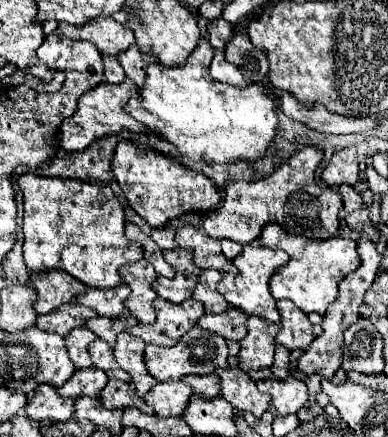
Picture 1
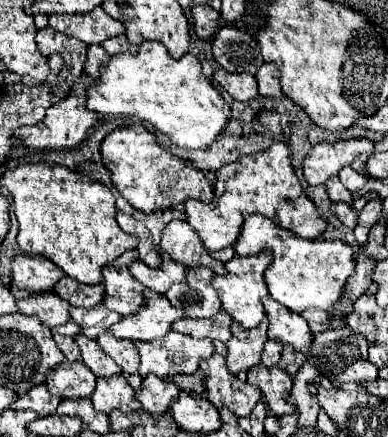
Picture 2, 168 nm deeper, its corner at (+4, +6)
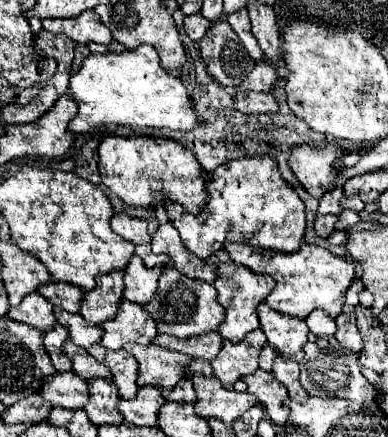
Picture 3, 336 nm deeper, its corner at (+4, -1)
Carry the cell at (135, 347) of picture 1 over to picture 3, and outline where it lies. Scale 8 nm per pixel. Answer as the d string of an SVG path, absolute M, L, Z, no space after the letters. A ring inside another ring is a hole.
M94 344L92 348L88 348L88 354L94 356L98 362L102 362L110 372L112 372L112 380L118 386L118 396L130 400L132 396L136 396L138 386L136 386L136 360L132 360L132 356L128 356L128 352L124 350L106 350L100 344Z

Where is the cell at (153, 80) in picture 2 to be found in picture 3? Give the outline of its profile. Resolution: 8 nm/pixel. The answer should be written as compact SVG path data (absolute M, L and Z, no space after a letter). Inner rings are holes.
M138 46L122 54L90 54L82 60L82 68L70 78L70 96L78 104L78 114L70 120L72 134L84 134L92 128L118 124L140 128L172 128L190 130L196 124L192 98L180 78L160 68L160 58L152 46Z

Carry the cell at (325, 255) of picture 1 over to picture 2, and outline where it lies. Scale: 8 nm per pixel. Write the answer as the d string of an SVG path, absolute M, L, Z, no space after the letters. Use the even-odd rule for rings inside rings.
M252 215L244 221L244 229L240 233L240 241L234 245L234 251L244 255L258 253L262 249L272 249L272 263L264 273L270 297L296 313L302 313L308 307L330 311L342 295L346 279L354 273L354 249L346 241L302 239L296 233L278 227L264 215Z

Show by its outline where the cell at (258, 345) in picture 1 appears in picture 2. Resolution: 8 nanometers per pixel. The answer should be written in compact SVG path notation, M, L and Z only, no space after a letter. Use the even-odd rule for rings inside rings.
M266 319L254 329L244 329L242 325L234 323L232 339L226 343L226 347L228 347L226 363L228 363L230 373L236 375L236 373L246 371L246 369L250 369L250 367L260 363L262 351L264 351L264 343L268 341L266 329L268 329L268 321Z

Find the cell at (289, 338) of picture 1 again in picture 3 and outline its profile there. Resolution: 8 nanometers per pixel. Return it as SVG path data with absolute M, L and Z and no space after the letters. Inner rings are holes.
M264 302L258 306L258 318L268 344L276 350L278 356L296 362L304 358L302 346L308 342L308 326L304 320L284 316Z

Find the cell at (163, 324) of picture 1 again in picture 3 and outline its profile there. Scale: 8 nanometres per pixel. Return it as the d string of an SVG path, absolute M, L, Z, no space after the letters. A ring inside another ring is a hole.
M120 300L118 314L112 320L106 320L102 324L102 330L104 336L100 340L100 346L108 350L120 350L128 342L148 346L156 336L156 322L146 314L144 306Z

